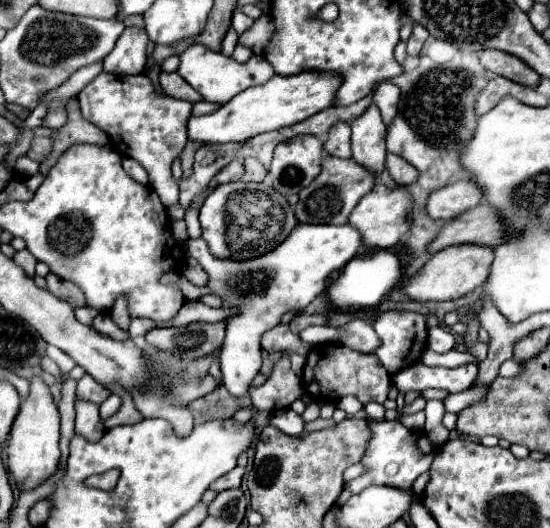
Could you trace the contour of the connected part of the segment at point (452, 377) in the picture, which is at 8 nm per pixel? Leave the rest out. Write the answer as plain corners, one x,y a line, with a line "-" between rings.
422,363
406,367
404,371
394,375
394,385
398,391
407,393
410,391
422,392
428,387
438,387
446,389
450,393
464,391
472,385
476,377
478,365
476,363
466,363
456,369
446,369
446,367
426,367

